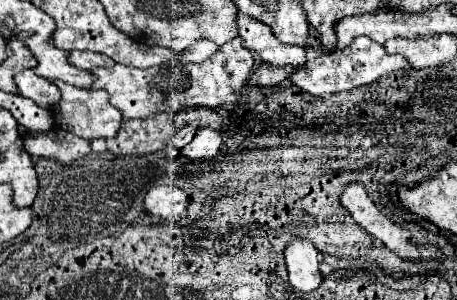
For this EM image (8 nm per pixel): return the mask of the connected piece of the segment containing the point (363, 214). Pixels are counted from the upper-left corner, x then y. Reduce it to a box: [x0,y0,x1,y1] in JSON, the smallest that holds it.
[339,183,441,261]

